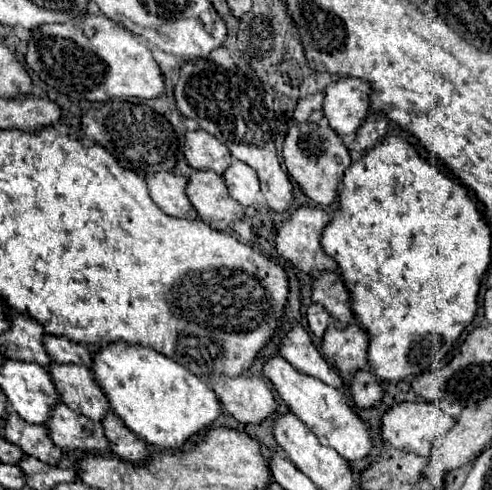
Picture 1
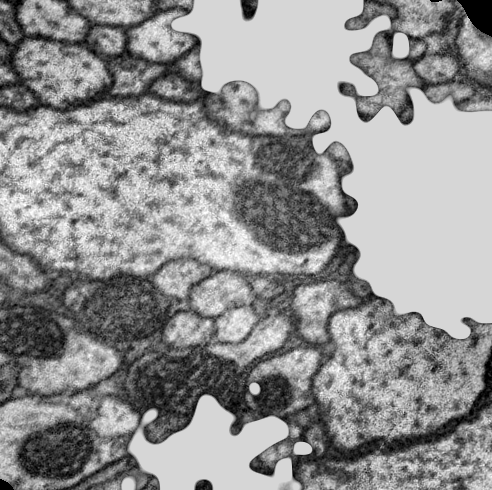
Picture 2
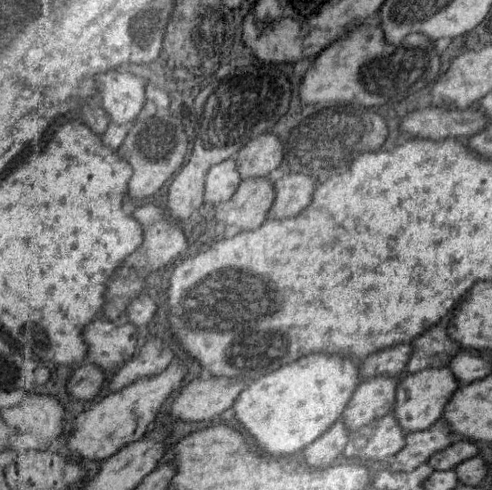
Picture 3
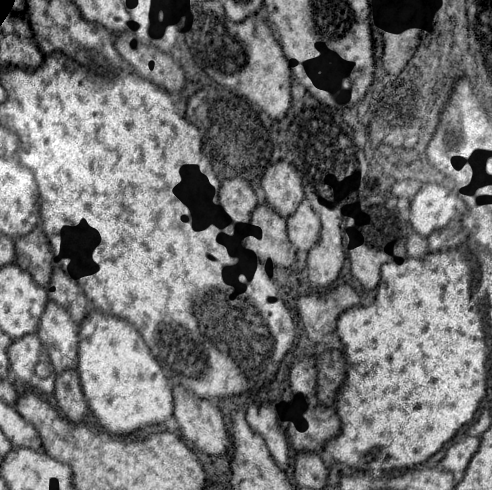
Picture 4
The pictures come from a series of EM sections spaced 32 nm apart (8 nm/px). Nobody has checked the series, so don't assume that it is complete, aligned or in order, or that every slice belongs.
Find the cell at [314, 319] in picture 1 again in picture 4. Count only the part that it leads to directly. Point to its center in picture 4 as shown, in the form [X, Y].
[302, 379]

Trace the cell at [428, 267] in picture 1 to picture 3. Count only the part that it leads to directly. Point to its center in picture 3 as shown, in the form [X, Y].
[55, 231]

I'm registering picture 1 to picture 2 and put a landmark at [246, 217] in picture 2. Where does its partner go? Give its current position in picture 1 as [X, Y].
[198, 280]

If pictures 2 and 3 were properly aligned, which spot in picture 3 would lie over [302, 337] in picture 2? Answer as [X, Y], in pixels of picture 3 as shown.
[159, 204]

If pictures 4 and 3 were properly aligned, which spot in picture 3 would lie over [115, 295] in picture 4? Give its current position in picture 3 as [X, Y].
[340, 340]

